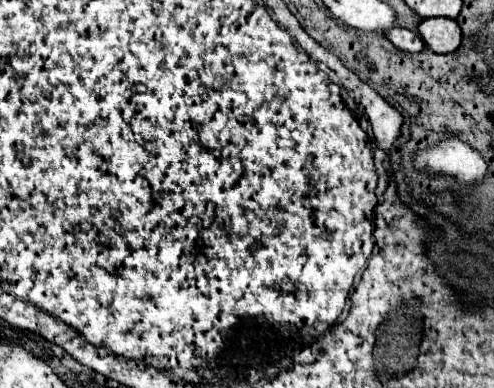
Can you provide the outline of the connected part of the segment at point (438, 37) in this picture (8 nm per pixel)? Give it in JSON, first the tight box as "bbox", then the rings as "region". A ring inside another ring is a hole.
{"bbox":[419,18,461,54],"region":[[[427,18],[419,26],[419,36],[437,54],[455,52],[461,46],[461,26],[449,18]]]}

